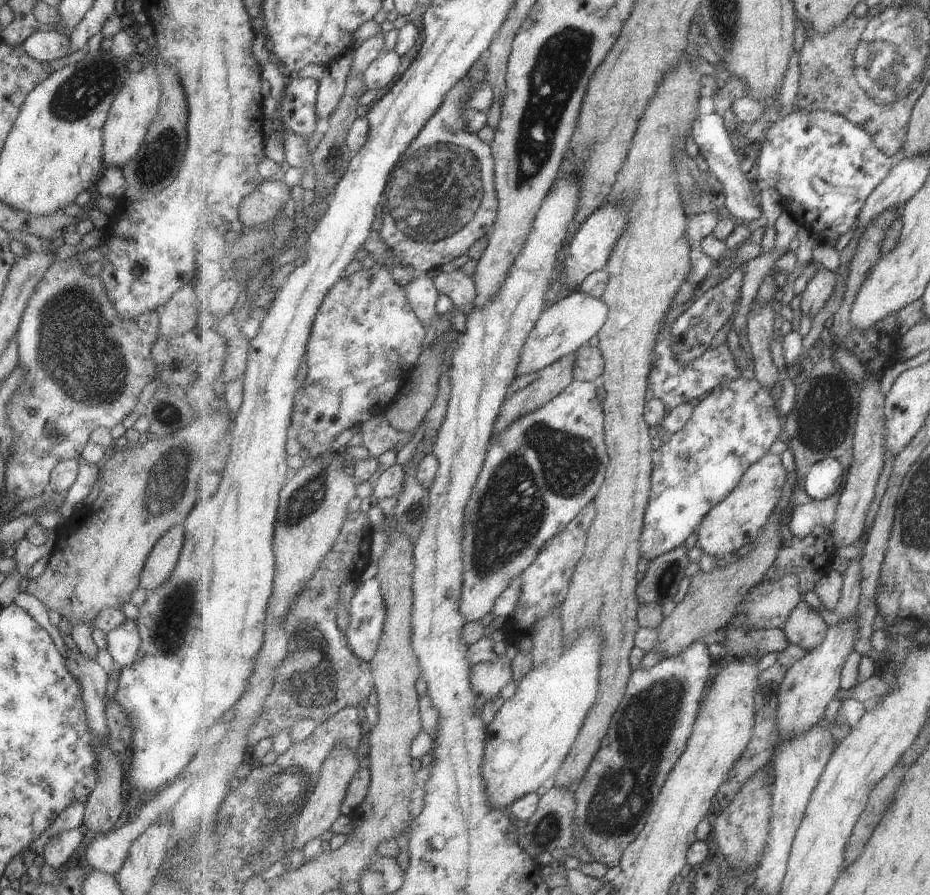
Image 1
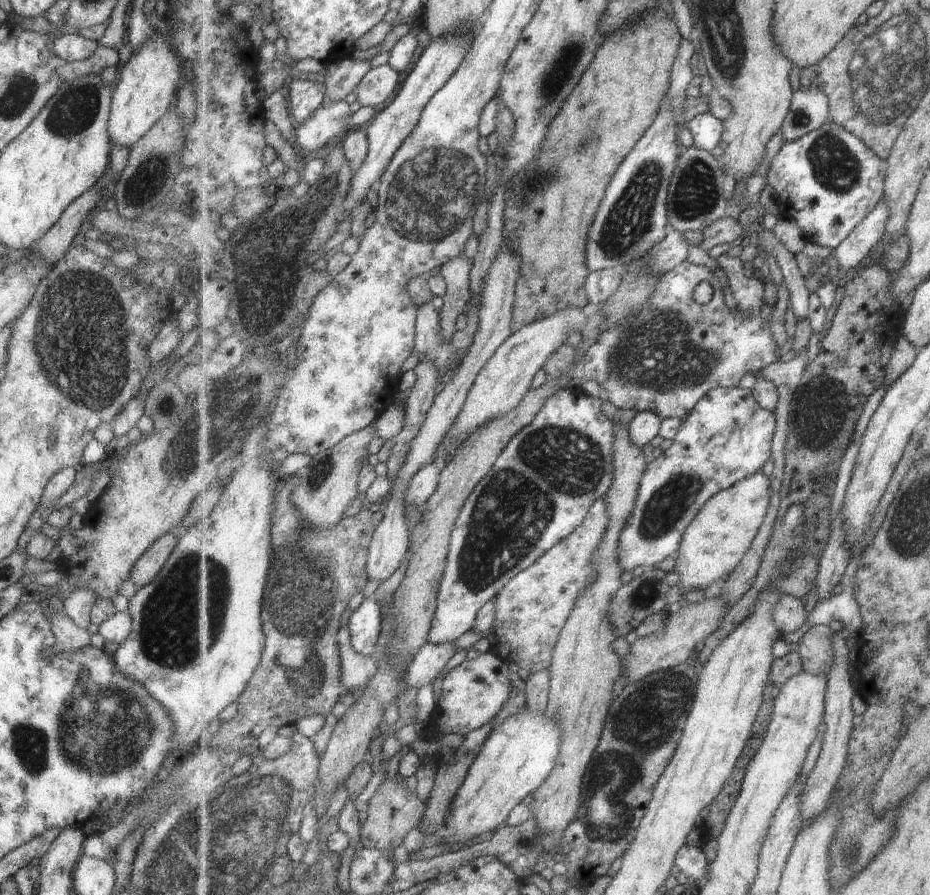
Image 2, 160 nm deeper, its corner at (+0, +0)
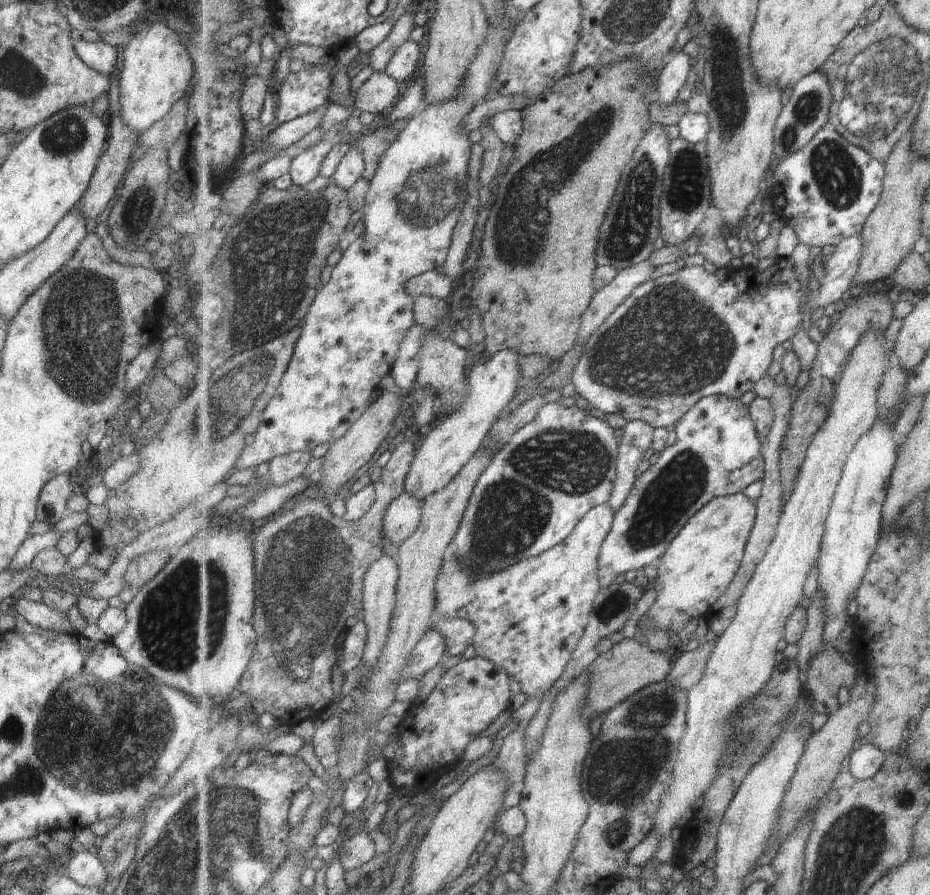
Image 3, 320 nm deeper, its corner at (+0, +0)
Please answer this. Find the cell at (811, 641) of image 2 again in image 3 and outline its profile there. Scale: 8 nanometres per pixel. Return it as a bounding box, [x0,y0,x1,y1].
[806,645,857,713]

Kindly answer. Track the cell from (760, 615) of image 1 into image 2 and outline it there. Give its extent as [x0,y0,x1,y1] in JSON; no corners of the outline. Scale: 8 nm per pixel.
[773,594,808,634]

